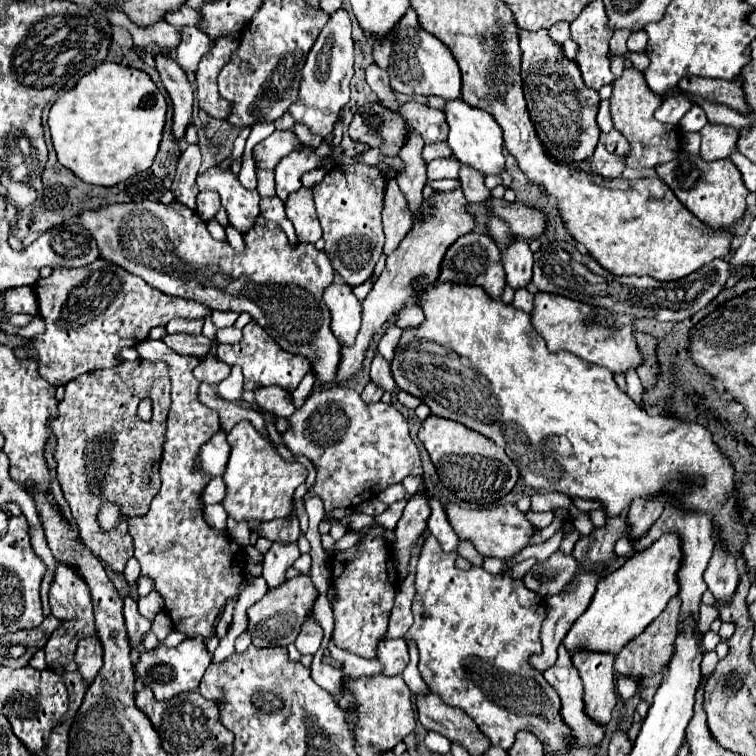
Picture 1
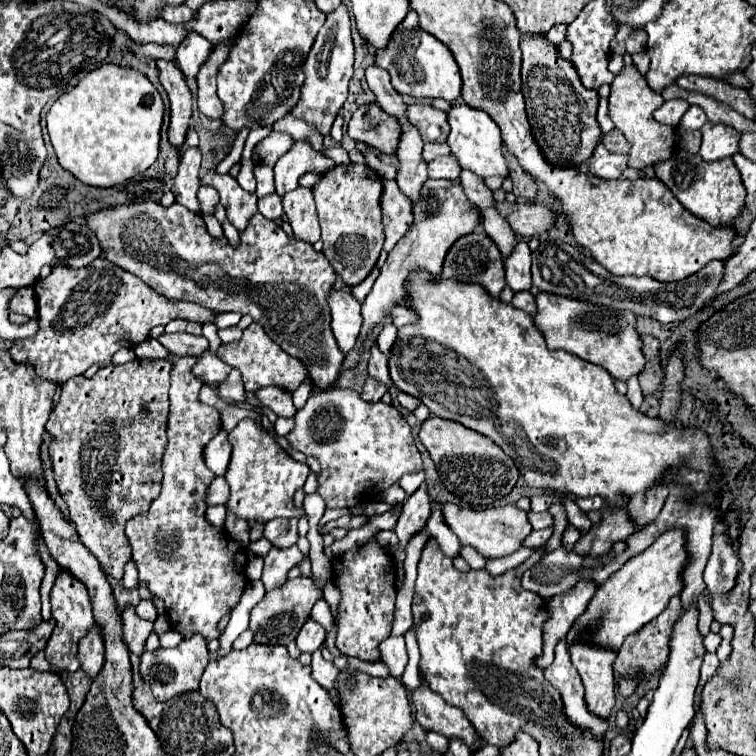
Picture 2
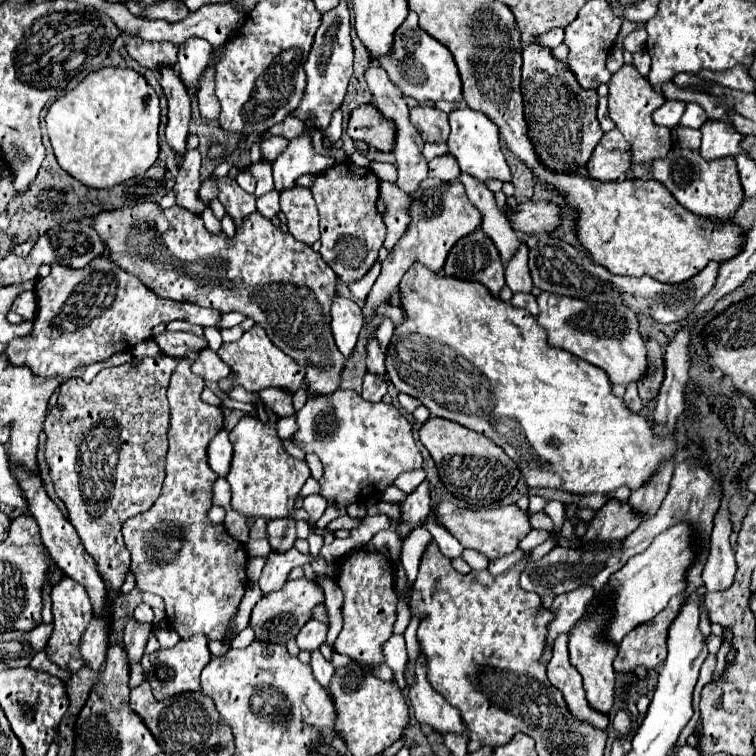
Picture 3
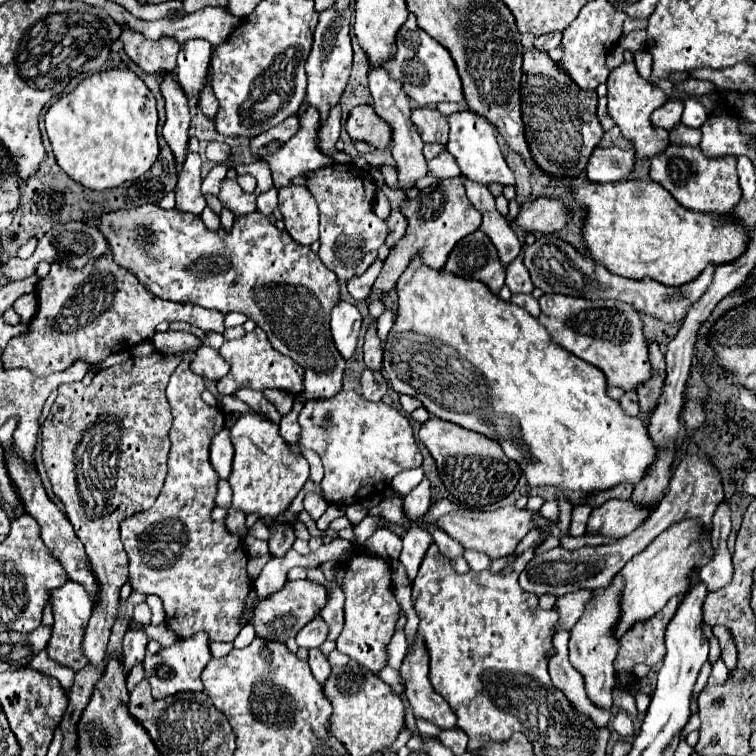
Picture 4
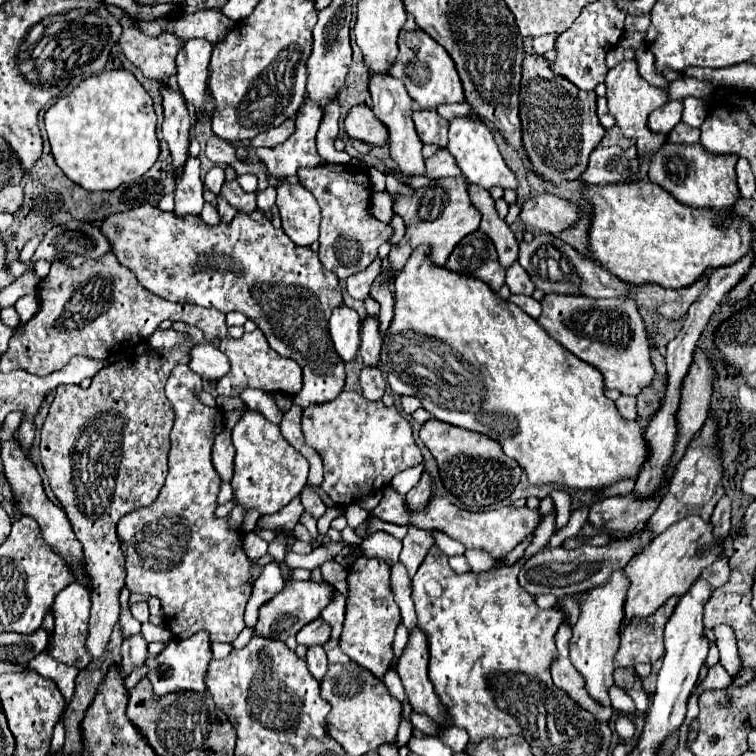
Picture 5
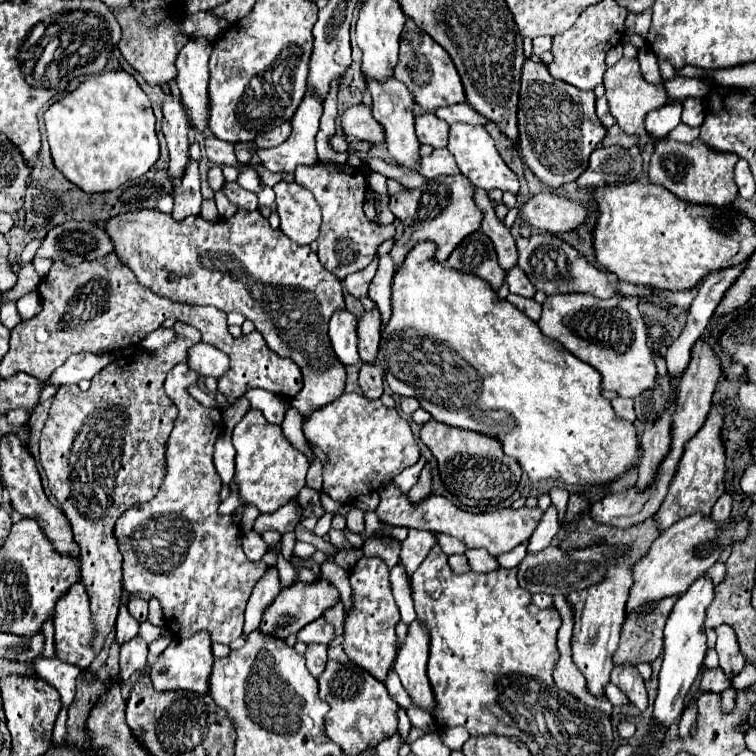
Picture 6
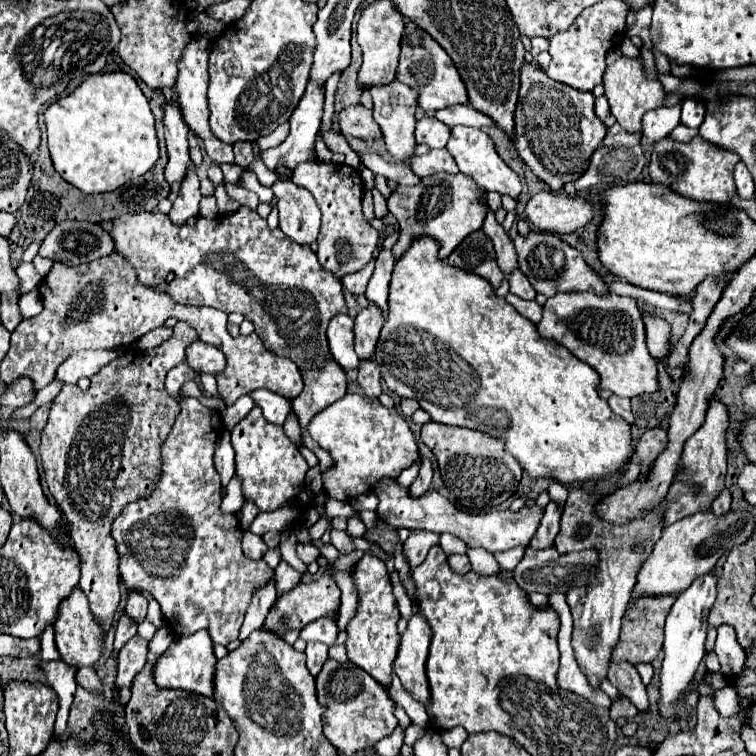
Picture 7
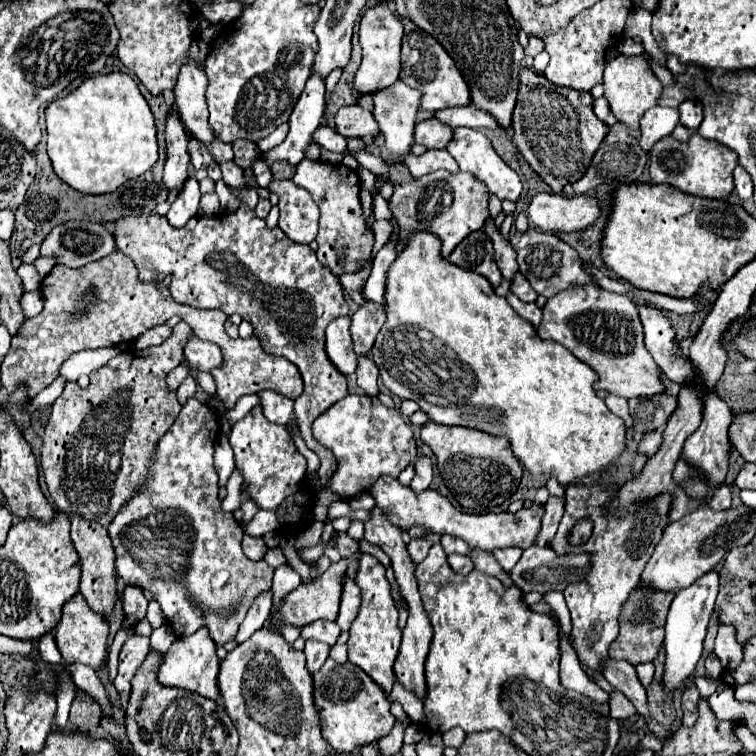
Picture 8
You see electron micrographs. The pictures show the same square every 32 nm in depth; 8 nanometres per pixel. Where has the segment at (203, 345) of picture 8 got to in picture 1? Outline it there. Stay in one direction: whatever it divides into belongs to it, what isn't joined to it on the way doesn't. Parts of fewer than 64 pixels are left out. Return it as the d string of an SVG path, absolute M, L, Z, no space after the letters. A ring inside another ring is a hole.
M206 356L200 360L200 364L194 368L194 376L200 382L206 382L210 386L218 386L224 378L228 378L230 374L230 366L224 364L222 360L218 360L216 356Z

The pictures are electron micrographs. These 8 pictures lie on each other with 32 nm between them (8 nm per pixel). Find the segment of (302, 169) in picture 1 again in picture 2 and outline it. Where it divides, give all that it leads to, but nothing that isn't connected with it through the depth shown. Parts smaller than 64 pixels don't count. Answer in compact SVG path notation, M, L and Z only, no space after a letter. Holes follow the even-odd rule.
M296 140L292 148L280 156L274 164L274 180L278 196L294 190L298 186L298 178L306 172L326 172L334 166L332 158L318 154L306 140Z

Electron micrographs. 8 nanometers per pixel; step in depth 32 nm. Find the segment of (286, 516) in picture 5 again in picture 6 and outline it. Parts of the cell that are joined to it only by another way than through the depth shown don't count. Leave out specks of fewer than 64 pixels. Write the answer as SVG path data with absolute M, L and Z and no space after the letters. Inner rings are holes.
M290 500L286 506L278 508L274 514L260 514L252 526L254 532L262 534L266 530L278 530L280 534L284 532L292 532L294 526L300 522L302 516L302 508L298 504L298 500Z

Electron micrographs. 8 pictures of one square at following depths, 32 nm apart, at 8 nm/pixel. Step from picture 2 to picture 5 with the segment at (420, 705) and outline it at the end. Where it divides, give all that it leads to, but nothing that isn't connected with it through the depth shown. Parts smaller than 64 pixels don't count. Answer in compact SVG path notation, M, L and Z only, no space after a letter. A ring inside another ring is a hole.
M418 626L408 636L408 644L398 658L396 672L402 680L402 686L406 688L412 708L416 712L428 714L438 726L450 726L444 706L440 704L440 698L428 680L428 640Z

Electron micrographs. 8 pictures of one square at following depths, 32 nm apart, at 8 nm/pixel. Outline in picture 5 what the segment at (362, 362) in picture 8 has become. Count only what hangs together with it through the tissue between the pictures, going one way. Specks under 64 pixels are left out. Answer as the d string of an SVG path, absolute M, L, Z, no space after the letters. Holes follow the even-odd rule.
M364 366L360 372L360 386L362 386L362 394L368 400L380 400L386 388L386 380L380 372L380 368L368 368Z

